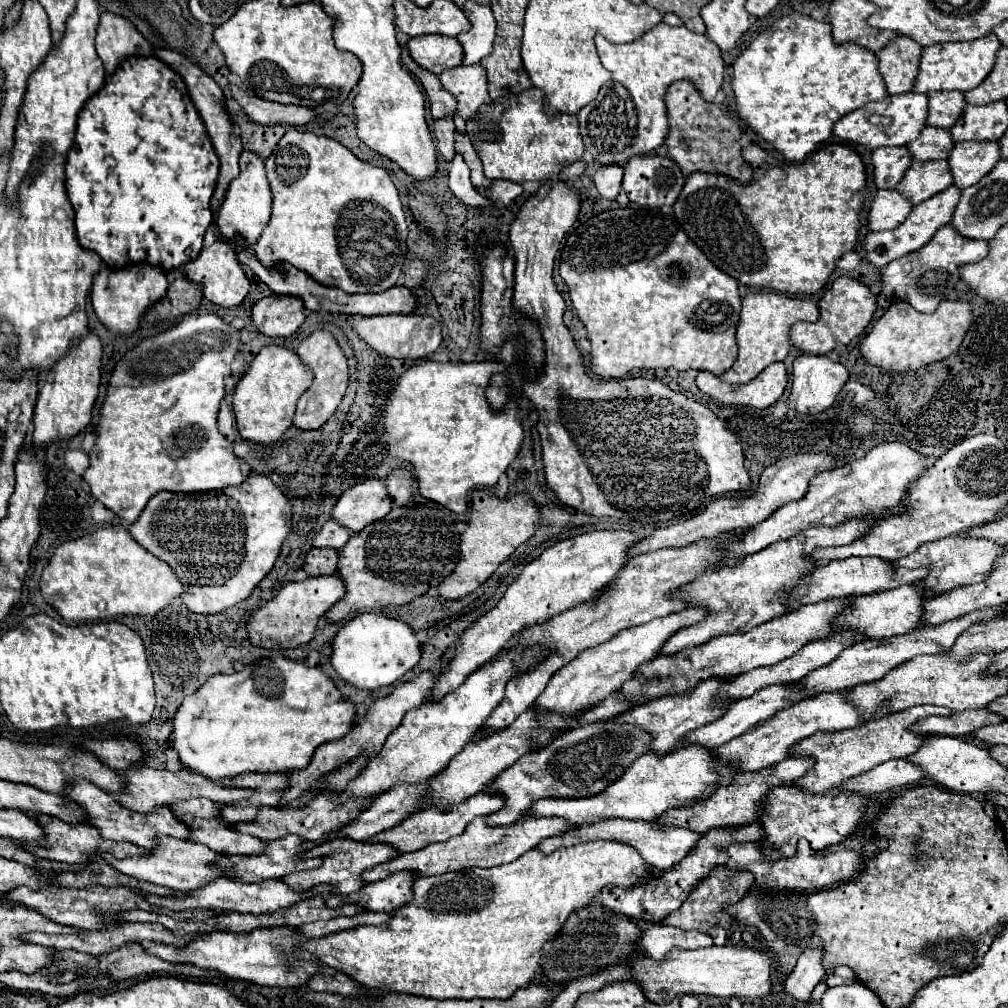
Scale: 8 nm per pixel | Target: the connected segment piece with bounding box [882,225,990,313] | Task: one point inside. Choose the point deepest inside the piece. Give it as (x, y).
(924, 278)

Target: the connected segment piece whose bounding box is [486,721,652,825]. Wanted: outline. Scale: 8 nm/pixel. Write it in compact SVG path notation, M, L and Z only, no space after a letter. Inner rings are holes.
M622 721L574 727L556 737L550 745L532 751L530 755L522 755L522 759L518 759L512 767L498 775L492 785L506 795L506 807L496 811L494 815L488 815L486 821L490 825L512 825L520 821L538 799L594 797L602 793L610 783L618 781L640 755L648 753L650 743L652 735L648 731Z

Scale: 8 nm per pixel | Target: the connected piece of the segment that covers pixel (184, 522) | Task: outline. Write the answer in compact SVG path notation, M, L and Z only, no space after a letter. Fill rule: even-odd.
M250 475L242 485L224 487L200 493L156 493L136 523L130 525L130 535L158 559L170 563L178 577L188 585L182 601L194 613L222 613L228 607L244 601L258 583L272 571L284 541L292 531L292 501L268 475Z

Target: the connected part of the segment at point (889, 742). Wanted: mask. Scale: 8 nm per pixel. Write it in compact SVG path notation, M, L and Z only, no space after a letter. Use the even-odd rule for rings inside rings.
M916 705L916 707L910 707L900 713L890 713L888 717L882 717L878 721L868 721L866 725L856 727L856 729L846 729L846 731L836 731L836 733L814 733L814 735L806 737L806 741L802 741L802 743L798 743L798 747L794 747L792 755L794 757L814 755L816 767L810 769L804 775L804 779L794 781L794 785L800 785L802 789L814 791L814 793L838 791L842 787L842 783L846 783L848 779L858 777L888 759L898 759L898 757L916 753L922 747L926 735L914 733L910 727L926 715L950 717L952 711L946 707L936 707L936 705Z

